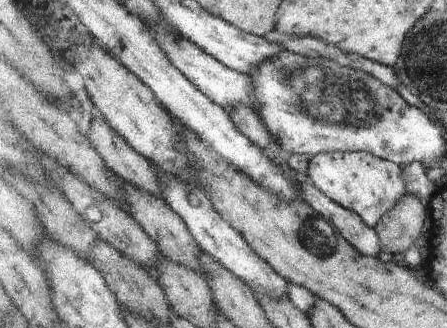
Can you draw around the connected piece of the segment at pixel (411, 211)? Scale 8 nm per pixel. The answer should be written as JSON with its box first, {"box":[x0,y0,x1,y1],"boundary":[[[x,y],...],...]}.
{"box":[377,192,428,255],"boundary":[[[412,192],[392,211],[389,211],[377,227],[382,250],[387,255],[404,254],[425,233],[428,209]]]}

